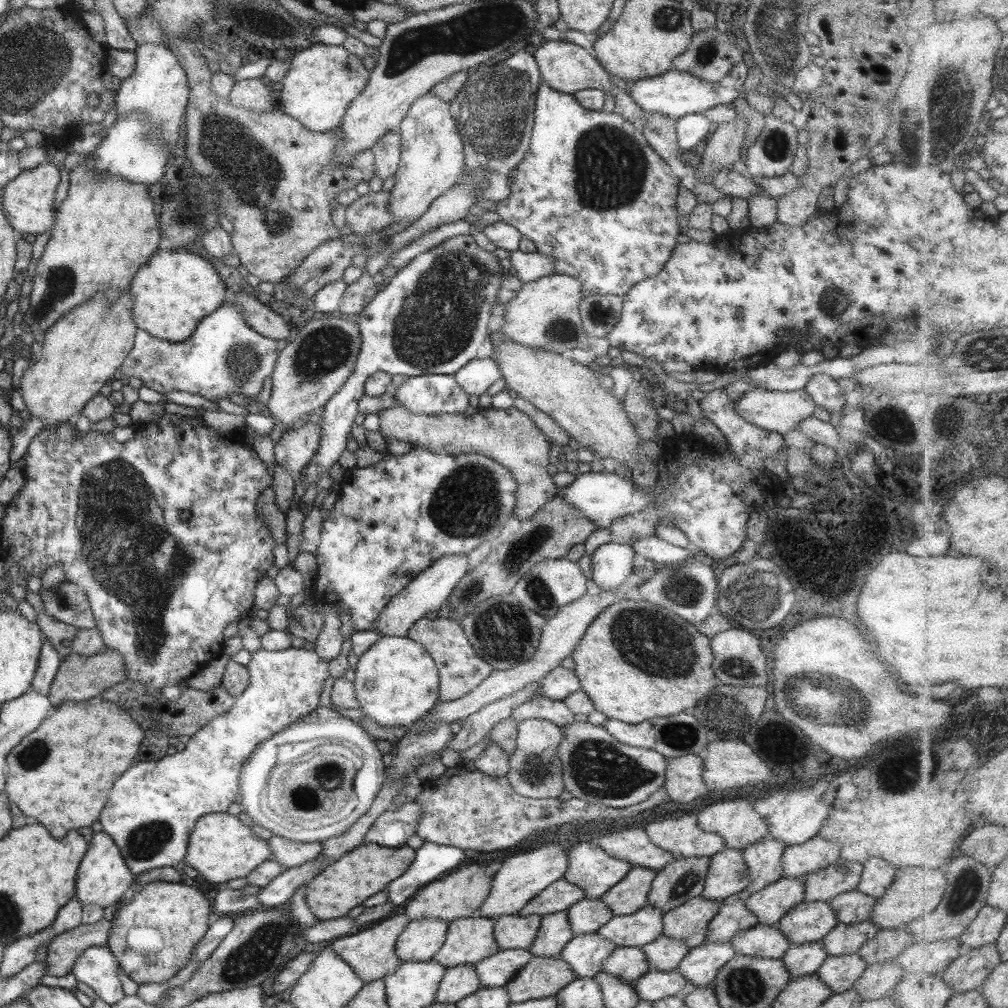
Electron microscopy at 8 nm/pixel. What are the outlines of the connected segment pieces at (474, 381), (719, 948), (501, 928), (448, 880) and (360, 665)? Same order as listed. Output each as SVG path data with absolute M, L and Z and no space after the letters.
M485 353L467 362L454 374L459 388L466 392L472 400L486 392L487 388L499 378L501 378L499 365Z
M730 941L703 944L688 948L687 954L677 965L677 971L689 984L705 987L712 984L719 969L733 958L734 950Z
M531 914L522 917L521 915L501 915L496 918L493 924L493 938L499 950L521 949L527 950L535 938L539 928L541 917Z
M477 864L462 866L416 891L405 906L403 914L407 915L410 921L420 918L436 918L446 923L456 918L471 917L476 915L484 898L487 898L489 888L491 888L491 875L485 874L481 866L477 866Z
M380 636L360 654L352 681L359 709L379 726L410 725L438 703L438 672L433 659L419 642L406 636Z

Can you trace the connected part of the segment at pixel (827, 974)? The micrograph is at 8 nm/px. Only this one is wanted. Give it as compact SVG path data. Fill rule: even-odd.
M858 953L839 956L828 955L816 973L821 982L829 987L834 994L851 989L855 980L863 974L866 965Z

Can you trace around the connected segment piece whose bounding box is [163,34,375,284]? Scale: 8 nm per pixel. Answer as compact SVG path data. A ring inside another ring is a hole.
M163 34L163 41L183 67L188 85L188 106L184 113L185 158L191 162L193 172L209 176L213 180L213 190L219 192L217 202L230 231L231 254L235 254L245 270L261 282L281 282L317 245L341 236L331 221L331 199L345 189L355 188L360 180L369 182L375 176L372 153L366 149L343 166L335 163L334 149L342 140L339 128L315 133L282 114L281 110L255 112L238 108L230 104L228 97L220 98L212 92L207 60L199 54L195 42L167 38L167 34Z

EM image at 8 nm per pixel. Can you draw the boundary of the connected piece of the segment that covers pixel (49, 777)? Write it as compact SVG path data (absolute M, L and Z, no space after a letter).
M95 698L82 702L64 701L55 706L54 714L48 718L45 716L35 730L26 734L13 749L7 753L6 762L8 772L4 793L9 802L25 814L39 822L53 838L63 838L67 830L85 828L97 822L99 810L107 802L107 790L113 786L115 778L131 766L133 756L137 754L139 742L143 738L143 732L139 726L115 704L111 704L104 698Z

